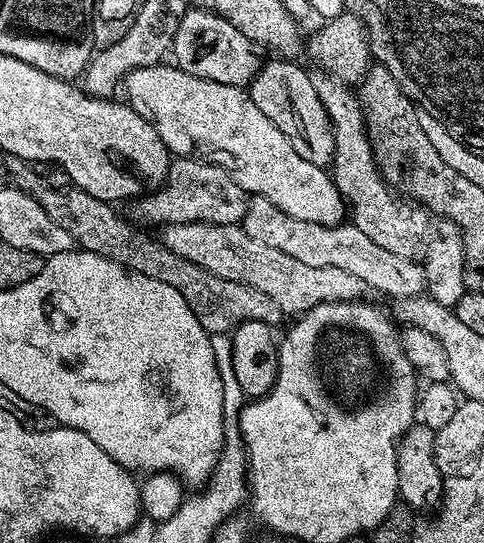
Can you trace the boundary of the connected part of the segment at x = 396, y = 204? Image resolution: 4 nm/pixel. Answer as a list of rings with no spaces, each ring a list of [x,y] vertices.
[[[364,115],[359,118],[359,124],[336,124],[331,125],[331,128],[334,131],[335,146],[331,163],[332,180],[344,197],[351,223],[361,230],[361,234],[368,235],[377,246],[392,251],[398,257],[416,257],[426,239],[431,221],[427,209],[399,197],[383,180],[375,164],[375,155],[372,154]]]

